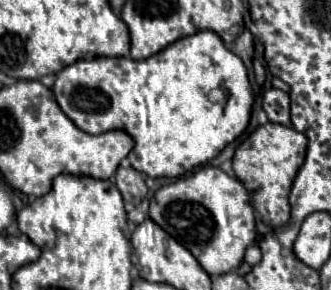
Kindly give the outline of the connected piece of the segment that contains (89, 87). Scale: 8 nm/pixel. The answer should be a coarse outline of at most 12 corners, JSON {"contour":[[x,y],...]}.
{"contour":[[213,31],[143,61],[77,61],[53,93],[81,131],[179,177],[245,131],[243,61]]}

